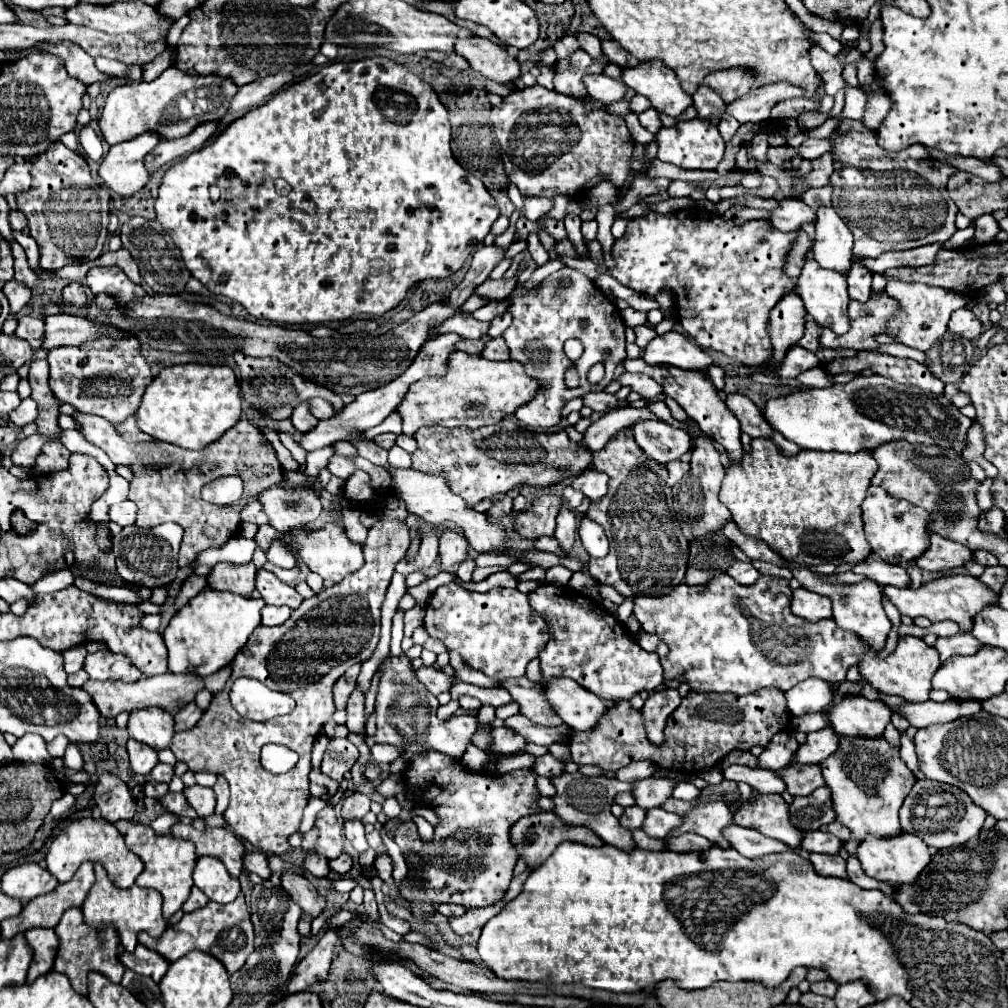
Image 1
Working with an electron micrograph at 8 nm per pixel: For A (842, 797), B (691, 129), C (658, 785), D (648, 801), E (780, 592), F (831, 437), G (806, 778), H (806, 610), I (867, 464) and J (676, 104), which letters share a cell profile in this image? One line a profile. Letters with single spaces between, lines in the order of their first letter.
A
B
C D
E
F
G
H
I
J

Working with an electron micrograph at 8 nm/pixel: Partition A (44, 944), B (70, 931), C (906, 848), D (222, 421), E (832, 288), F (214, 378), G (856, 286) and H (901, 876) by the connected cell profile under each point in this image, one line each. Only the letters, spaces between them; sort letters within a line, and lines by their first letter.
A
B
C H
D F
E
G

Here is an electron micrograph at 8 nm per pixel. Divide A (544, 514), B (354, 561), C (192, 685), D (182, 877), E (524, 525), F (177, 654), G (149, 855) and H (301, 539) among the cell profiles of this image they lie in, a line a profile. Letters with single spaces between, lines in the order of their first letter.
A E
B H
C
D G
F

